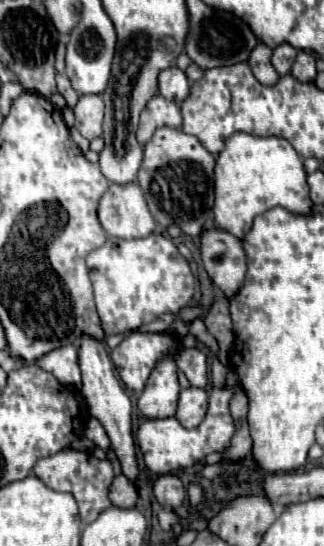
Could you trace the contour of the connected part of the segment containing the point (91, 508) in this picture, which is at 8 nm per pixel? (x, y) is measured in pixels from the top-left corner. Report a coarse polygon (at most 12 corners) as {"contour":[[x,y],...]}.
{"contour":[[64,449],[36,463],[34,475],[72,493],[80,521],[112,503],[108,459]]}

